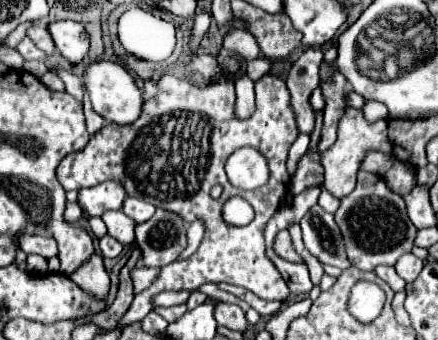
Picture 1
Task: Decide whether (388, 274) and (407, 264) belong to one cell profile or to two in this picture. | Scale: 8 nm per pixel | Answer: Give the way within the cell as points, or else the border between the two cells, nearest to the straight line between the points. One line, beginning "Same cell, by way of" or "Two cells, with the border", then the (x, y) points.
Two cells, with the border (394, 266), (396, 268), (396, 271), (398, 272), (398, 275), (400, 275), (400, 277), (402, 277), (404, 281), (407, 281), (407, 283)

